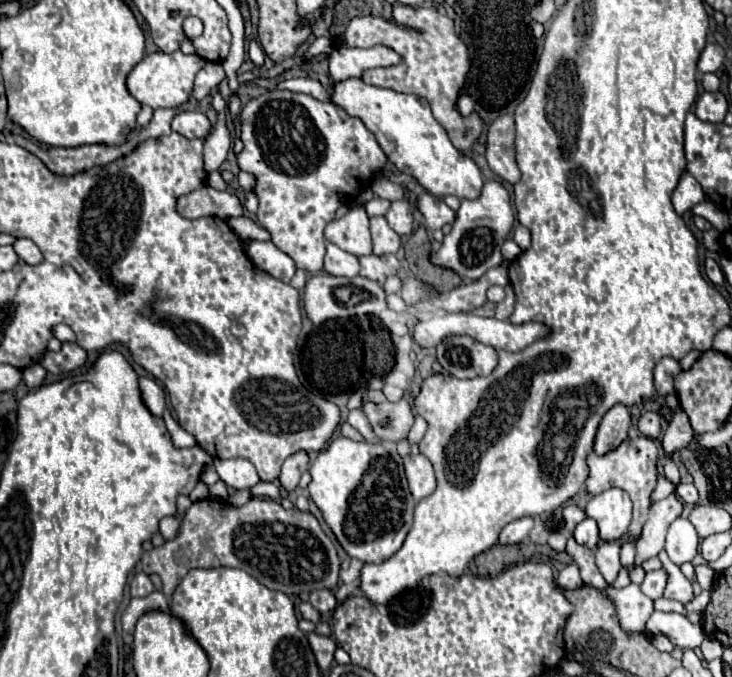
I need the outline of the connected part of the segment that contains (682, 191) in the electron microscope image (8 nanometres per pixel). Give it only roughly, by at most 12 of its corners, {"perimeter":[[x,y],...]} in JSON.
{"perimeter":[[688,172],[672,192],[676,212],[684,214],[704,200],[700,184]]}

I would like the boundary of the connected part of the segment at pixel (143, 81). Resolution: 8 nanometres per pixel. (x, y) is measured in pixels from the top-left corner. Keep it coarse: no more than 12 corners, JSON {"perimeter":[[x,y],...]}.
{"perimeter":[[154,52],[128,74],[146,106],[188,102],[200,56]]}

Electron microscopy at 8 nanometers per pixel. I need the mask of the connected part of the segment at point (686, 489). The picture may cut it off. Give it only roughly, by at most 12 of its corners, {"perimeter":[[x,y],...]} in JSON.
{"perimeter":[[680,484],[676,492],[684,502],[696,504],[694,484]]}

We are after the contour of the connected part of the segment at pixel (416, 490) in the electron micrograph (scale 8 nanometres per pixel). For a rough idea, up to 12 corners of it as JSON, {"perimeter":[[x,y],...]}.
{"perimeter":[[404,456],[404,472],[416,500],[436,490],[430,460]]}

